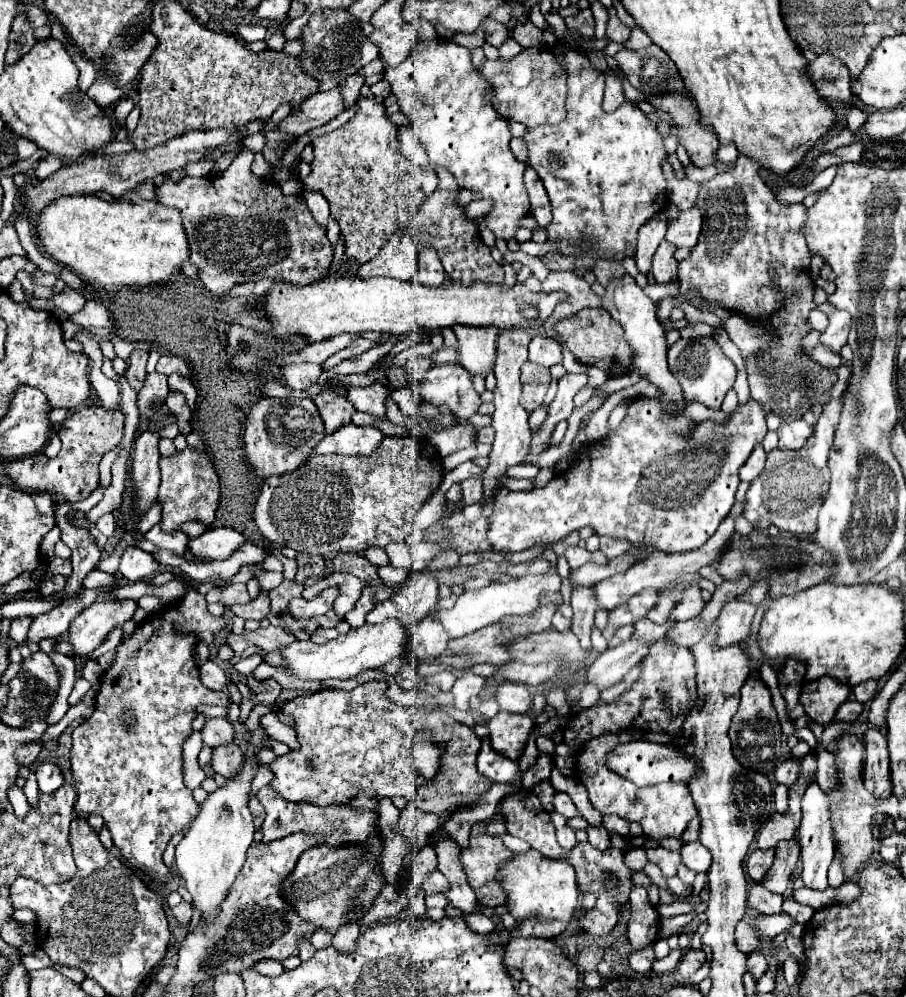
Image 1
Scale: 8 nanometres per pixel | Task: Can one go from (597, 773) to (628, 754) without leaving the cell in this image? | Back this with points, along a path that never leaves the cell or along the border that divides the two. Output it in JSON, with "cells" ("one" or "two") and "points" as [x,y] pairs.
{"cells":"two","points":[[619,742],[605,758],[607,768],[610,771],[633,781],[638,787],[647,787],[665,782],[686,783]]}

